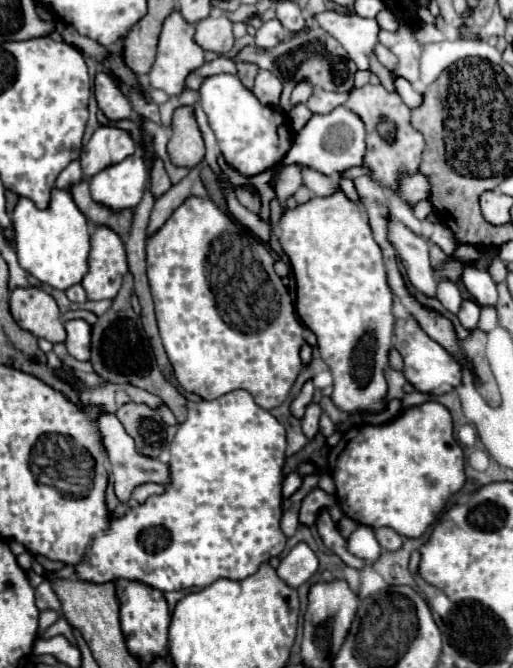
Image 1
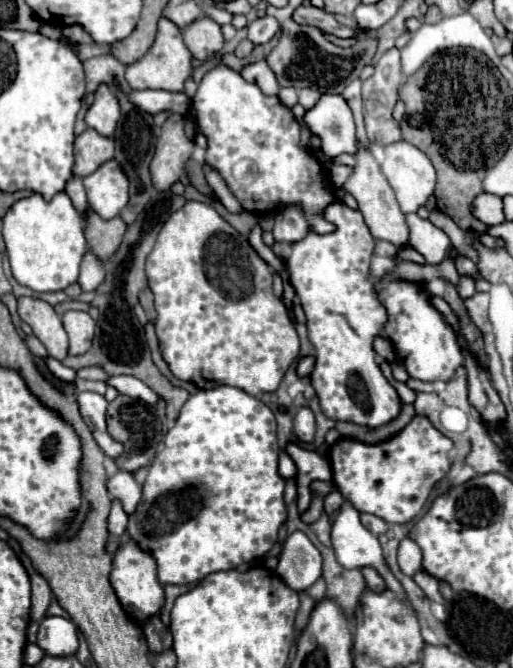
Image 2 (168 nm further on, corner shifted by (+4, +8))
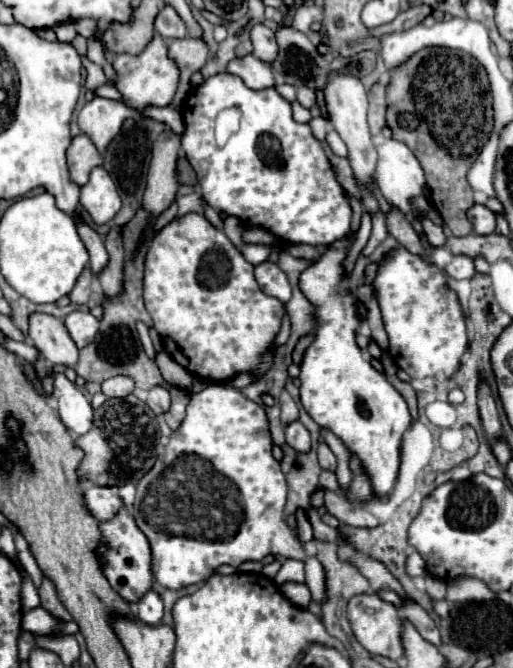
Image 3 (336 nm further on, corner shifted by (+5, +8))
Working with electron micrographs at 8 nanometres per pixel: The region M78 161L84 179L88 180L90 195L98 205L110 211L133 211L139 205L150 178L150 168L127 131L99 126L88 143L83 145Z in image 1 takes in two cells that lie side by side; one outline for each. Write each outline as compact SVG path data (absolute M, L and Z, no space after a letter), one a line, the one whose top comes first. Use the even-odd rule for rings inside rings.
M99 126L88 143L83 145L79 158L84 179L93 177L111 165L120 163L137 151L129 133L118 127Z
M137 150L116 165L111 165L103 171L88 178L90 195L98 205L110 209L110 211L121 211L122 209L134 210L139 205L144 195L147 182L150 178L150 168L146 160L142 158L141 151Z

